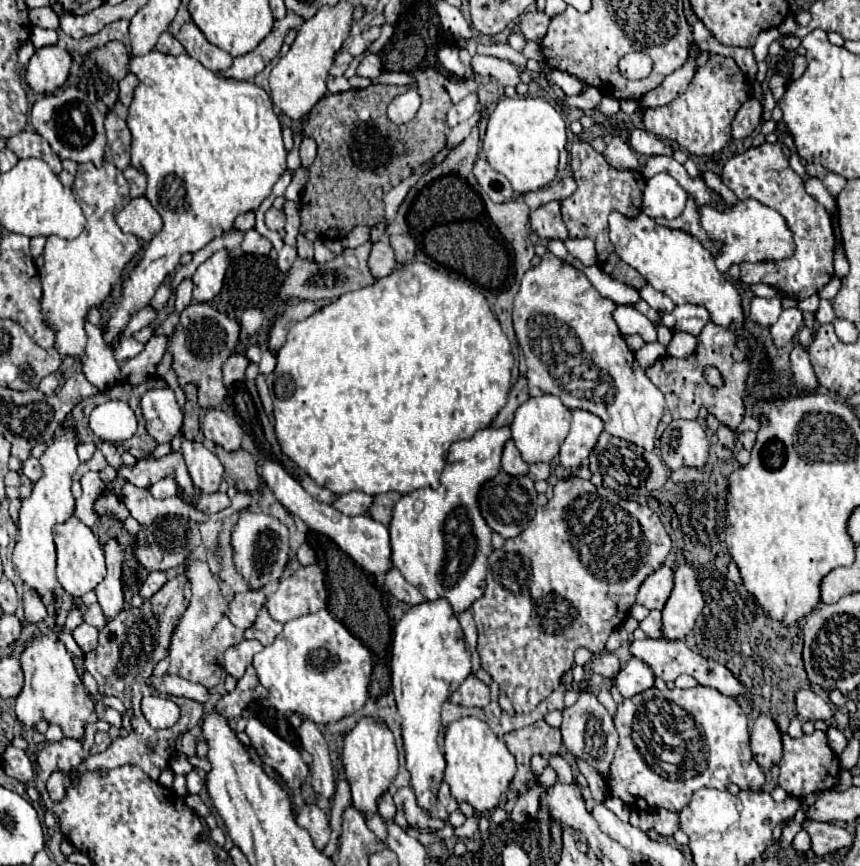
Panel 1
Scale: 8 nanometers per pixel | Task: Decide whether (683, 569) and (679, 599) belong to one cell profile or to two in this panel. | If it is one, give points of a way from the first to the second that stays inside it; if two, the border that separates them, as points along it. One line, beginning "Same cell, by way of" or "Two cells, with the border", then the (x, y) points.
Same cell, by way of (680, 588)

